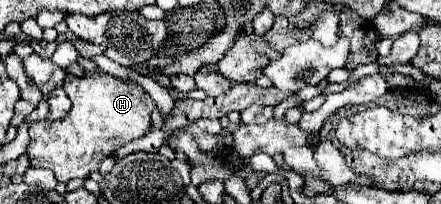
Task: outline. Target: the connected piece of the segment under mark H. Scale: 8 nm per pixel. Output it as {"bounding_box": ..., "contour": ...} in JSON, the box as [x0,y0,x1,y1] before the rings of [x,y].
{"bounding_box":[28,69,156,183],"contour":[[[96,69],[84,77],[66,77],[64,91],[72,101],[70,113],[54,122],[46,119],[30,123],[28,143],[30,165],[52,169],[60,183],[68,183],[76,177],[90,177],[90,173],[98,171],[108,153],[132,139],[146,135],[150,129],[150,113],[154,111],[156,103],[136,83],[120,81]]]}

